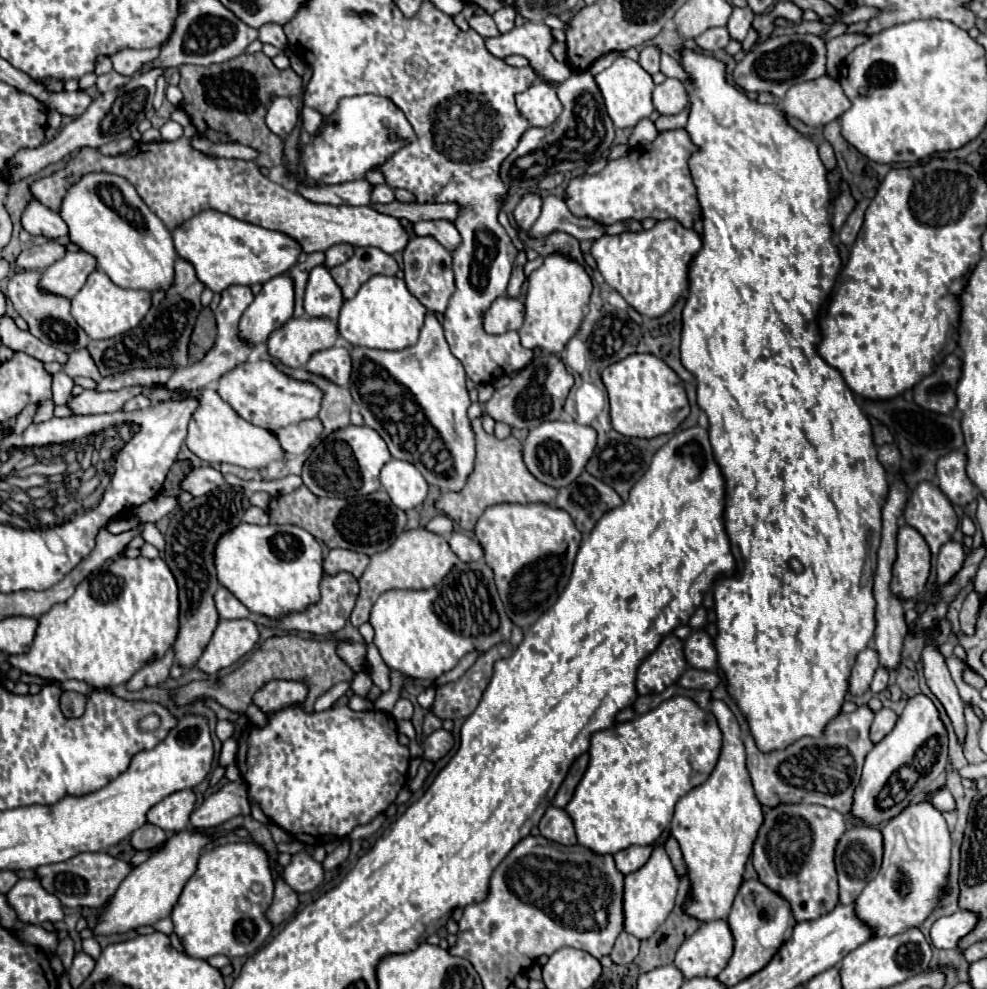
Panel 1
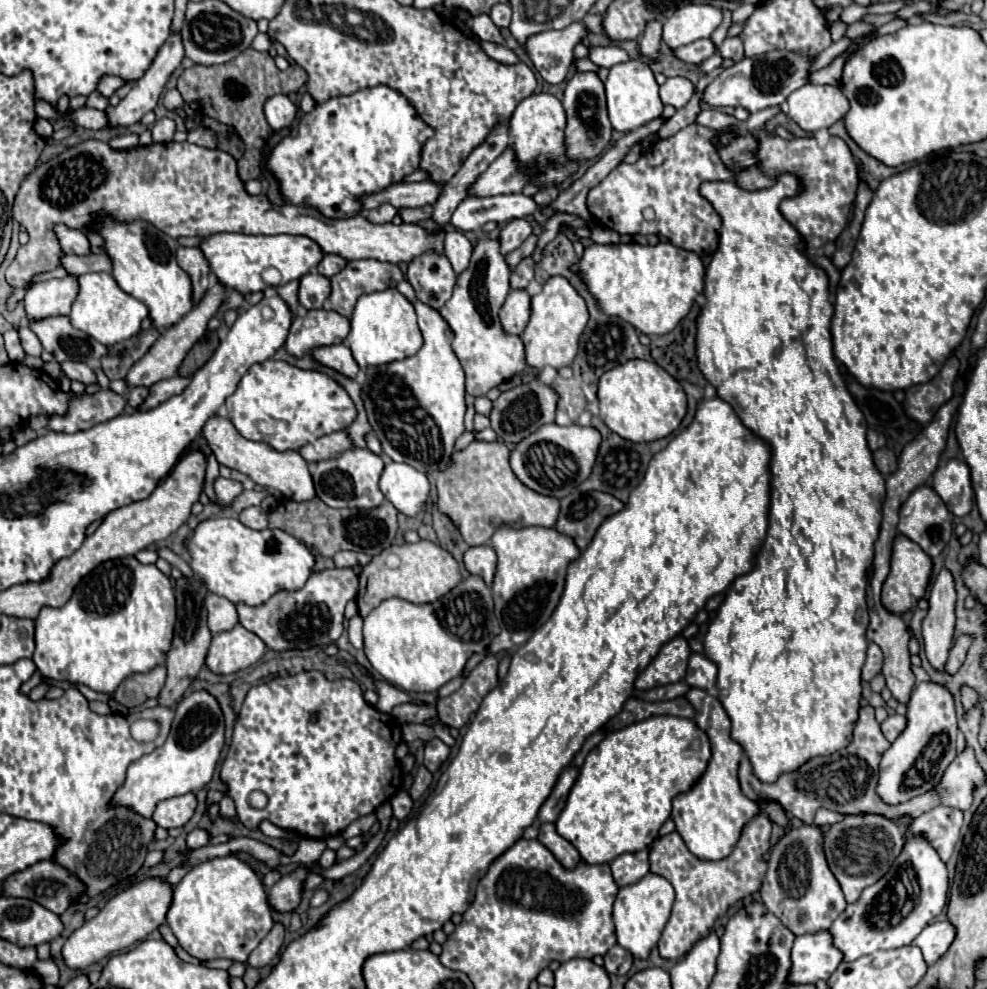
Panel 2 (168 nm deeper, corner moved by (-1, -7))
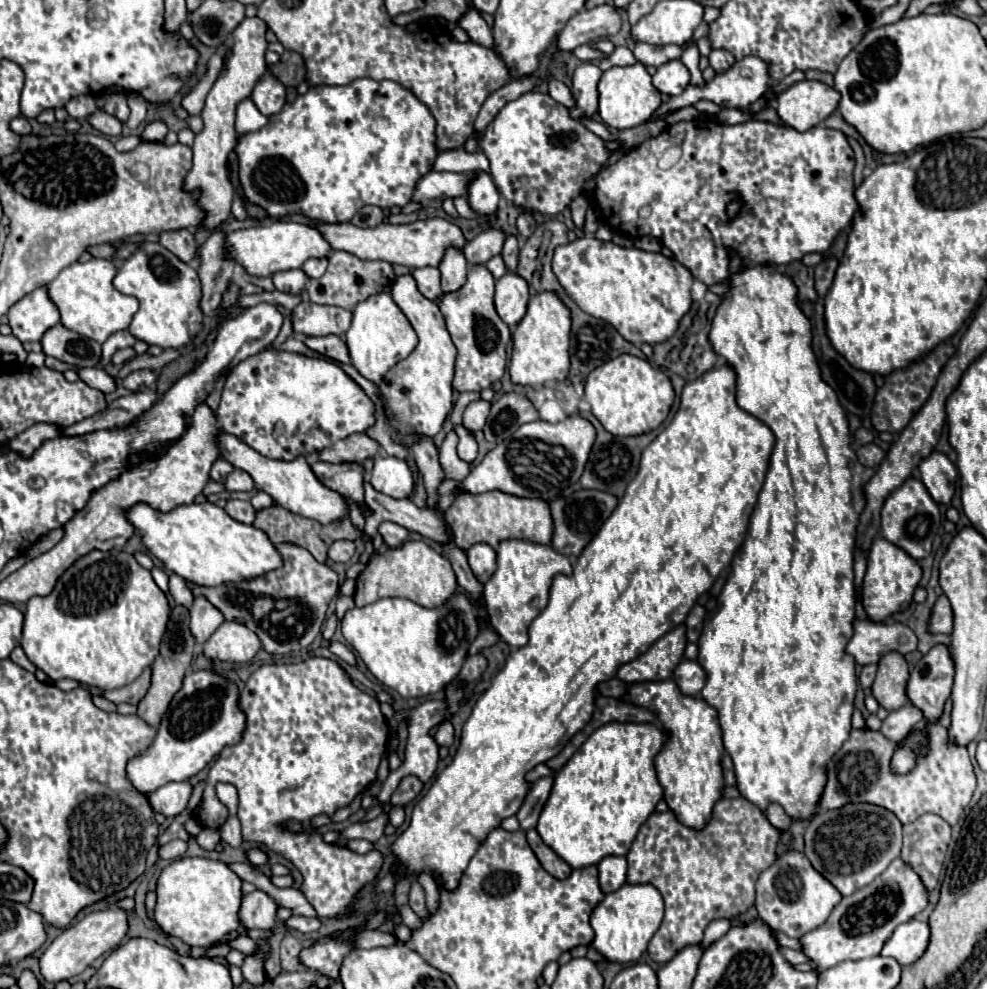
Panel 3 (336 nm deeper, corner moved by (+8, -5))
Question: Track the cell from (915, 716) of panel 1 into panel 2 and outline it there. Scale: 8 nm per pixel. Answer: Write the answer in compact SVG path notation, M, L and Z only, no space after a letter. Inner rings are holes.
M922 682L914 688L912 696L910 696L910 702L908 702L908 714L906 714L906 728L904 732L890 744L890 748L882 754L882 760L880 760L880 768L878 768L878 784L876 784L876 794L880 796L880 800L884 804L890 804L890 806L898 806L902 802L908 802L912 800L914 796L922 794L924 792L924 786L920 788L904 788L902 786L902 780L904 780L904 774L906 770L916 762L916 758L922 754L924 746L934 740L938 740L938 744L942 746L944 754L942 758L938 760L936 764L936 774L932 776L934 784L942 778L944 770L948 768L948 764L956 758L956 738L958 738L958 726L956 726L956 714L954 714L954 702L952 702L952 696L948 694L948 690L944 690L942 686L938 684L932 684L932 682Z

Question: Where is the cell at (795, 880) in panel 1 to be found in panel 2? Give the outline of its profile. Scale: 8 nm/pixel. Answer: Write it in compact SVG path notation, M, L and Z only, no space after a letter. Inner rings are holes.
M804 824L798 828L790 828L778 840L778 844L770 848L768 870L760 894L764 906L774 912L796 936L814 934L832 926L832 922L844 912L846 902L838 880L828 868L824 856L824 832L820 830L820 826Z

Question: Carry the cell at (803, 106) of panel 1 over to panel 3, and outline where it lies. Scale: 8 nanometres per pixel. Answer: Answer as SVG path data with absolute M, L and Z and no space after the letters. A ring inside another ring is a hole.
M803 80L779 94L777 114L783 124L805 132L819 126L837 108L839 98L839 92L827 84Z

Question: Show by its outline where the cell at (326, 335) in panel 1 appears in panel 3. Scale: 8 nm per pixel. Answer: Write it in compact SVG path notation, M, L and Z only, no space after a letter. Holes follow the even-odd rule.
M303 300L293 310L293 330L307 336L343 336L351 324L351 318L351 310L337 306L321 306L313 304L311 300Z

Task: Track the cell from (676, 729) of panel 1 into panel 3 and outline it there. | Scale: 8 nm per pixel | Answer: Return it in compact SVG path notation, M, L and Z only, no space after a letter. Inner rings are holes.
M605 724L595 730L555 774L537 832L571 868L599 864L605 856L625 856L639 826L663 798L655 776L655 756L667 736L655 724Z

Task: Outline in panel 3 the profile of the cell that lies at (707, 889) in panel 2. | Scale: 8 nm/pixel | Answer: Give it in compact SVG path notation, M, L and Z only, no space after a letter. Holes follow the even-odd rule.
M719 798L713 806L709 822L701 830L683 826L671 810L653 812L641 826L629 854L625 856L629 864L627 882L655 886L665 902L663 922L659 930L653 934L647 950L651 960L665 964L685 946L701 944L703 932L711 920L733 920L735 916L747 912L755 902L755 882L759 874L777 860L779 838L781 830L775 828L755 804L749 804L743 798Z

